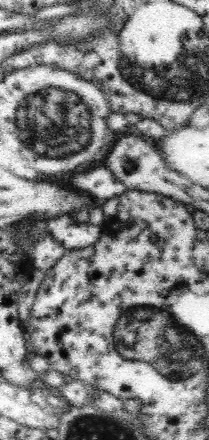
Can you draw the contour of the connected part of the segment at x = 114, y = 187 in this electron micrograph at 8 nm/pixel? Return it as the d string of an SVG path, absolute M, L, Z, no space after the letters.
M106 165L96 166L86 173L78 173L72 175L70 181L66 181L64 185L79 189L92 197L96 197L99 201L120 197L127 187L116 177L116 174Z

